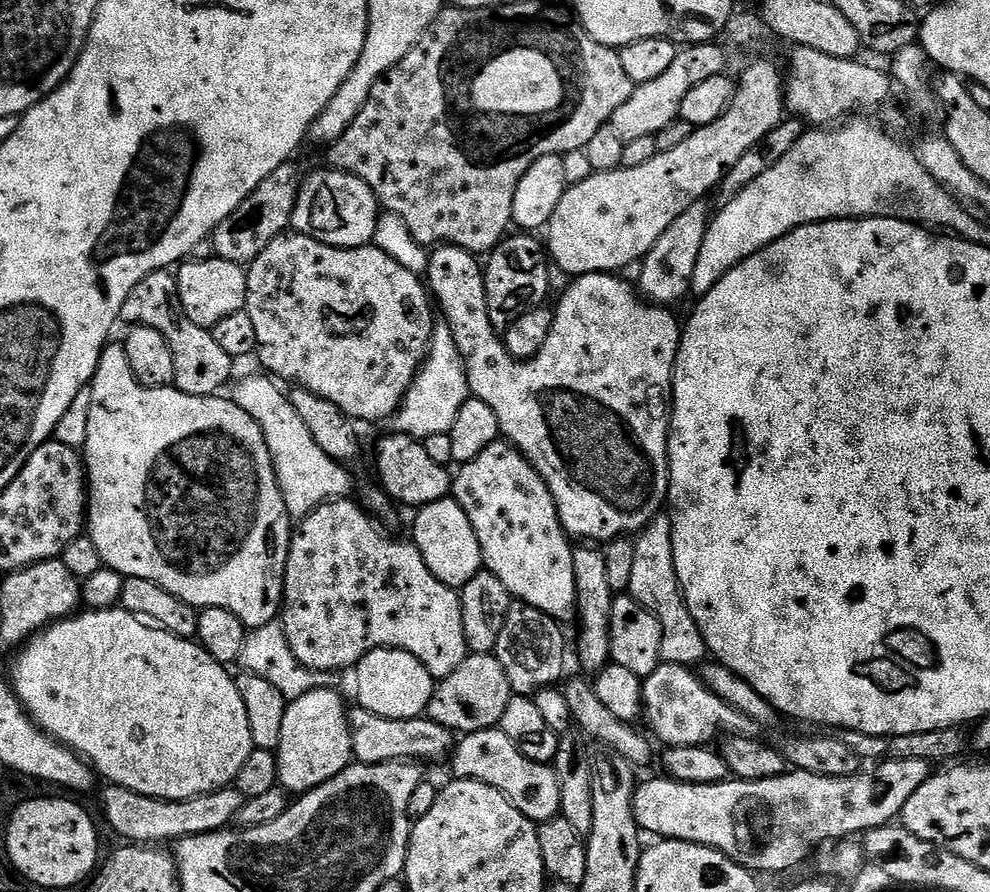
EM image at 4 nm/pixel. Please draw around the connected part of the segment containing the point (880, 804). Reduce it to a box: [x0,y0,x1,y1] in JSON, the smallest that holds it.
[632,758,934,874]

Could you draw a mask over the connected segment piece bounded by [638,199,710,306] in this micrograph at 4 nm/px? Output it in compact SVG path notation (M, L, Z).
M707 199L694 202L690 210L682 210L678 218L666 229L666 234L654 242L654 246L644 256L640 268L638 291L645 300L661 306L672 306L675 300L689 295L692 287L694 266L698 266L698 254L702 254L702 242L708 233L710 211Z

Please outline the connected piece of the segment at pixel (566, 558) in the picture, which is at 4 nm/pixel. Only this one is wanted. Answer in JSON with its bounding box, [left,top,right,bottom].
[450,439,576,622]

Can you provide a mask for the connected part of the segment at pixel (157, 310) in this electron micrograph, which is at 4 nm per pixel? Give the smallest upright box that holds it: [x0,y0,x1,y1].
[120,271,234,396]

